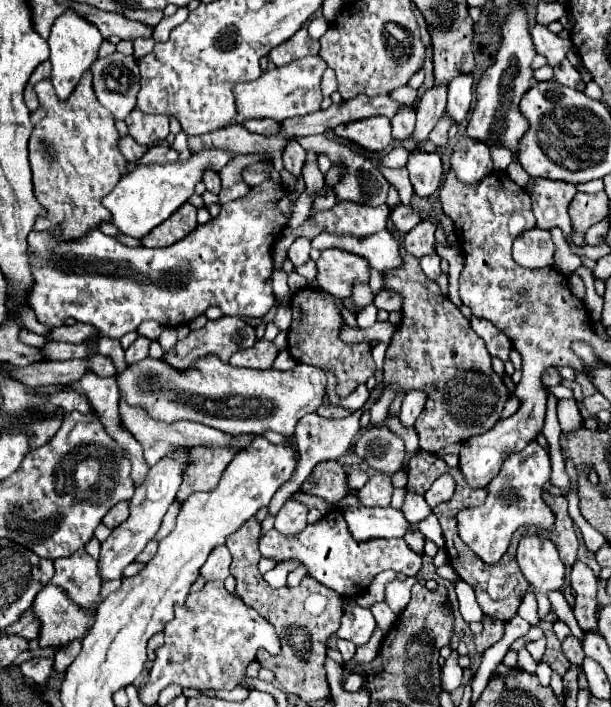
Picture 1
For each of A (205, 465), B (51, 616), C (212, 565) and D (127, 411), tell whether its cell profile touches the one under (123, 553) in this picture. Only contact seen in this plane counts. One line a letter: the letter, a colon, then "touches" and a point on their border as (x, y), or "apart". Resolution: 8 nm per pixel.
A: touches (184, 472)
B: apart
C: apart
D: touches (168, 452)

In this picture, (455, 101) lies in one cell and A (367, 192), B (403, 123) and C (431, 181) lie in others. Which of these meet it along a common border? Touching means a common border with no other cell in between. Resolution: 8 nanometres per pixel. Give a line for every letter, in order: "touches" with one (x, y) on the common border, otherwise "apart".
A: apart
B: apart
C: apart

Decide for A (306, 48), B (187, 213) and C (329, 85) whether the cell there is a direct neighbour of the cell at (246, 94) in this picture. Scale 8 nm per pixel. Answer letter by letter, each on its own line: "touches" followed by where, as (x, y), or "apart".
A: touches (297, 59)
B: apart
C: touches (320, 82)

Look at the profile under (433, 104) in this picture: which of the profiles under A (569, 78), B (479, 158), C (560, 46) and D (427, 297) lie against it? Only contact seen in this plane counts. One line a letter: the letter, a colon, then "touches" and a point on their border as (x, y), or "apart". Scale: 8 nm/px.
A: apart
B: apart
C: apart
D: apart

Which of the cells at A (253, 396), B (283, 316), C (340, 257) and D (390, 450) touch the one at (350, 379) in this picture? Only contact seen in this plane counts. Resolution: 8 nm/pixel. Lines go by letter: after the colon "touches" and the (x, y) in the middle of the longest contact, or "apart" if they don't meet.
A: touches (312, 365)
B: touches (292, 316)
C: touches (331, 295)
D: apart

